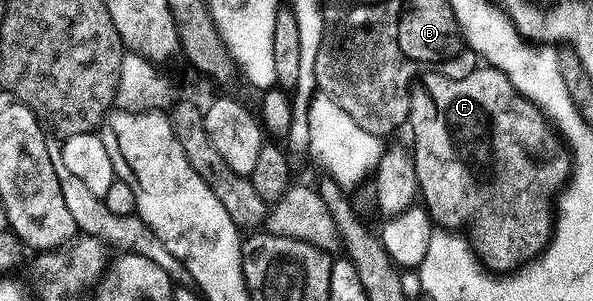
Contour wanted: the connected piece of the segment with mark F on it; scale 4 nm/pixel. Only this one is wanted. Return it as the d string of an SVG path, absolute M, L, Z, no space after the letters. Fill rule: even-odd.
M492 68L484 69L473 70L470 74L463 75L462 78L448 78L445 74L429 74L422 86L414 85L412 87L407 123L408 129L413 129L411 157L413 167L417 173L420 197L425 197L423 205L428 210L429 216L434 223L438 227L459 228L462 226L466 230L464 233L467 235L468 241L473 249L477 251L477 257L480 258L481 265L486 270L490 272L516 272L522 266L532 262L534 258L540 256L549 245L549 240L552 238L555 229L555 203L558 201L565 183L571 177L571 158L563 149L554 127L547 121L541 109L522 97L511 84L511 80L507 80L507 76L503 76L503 72Z

